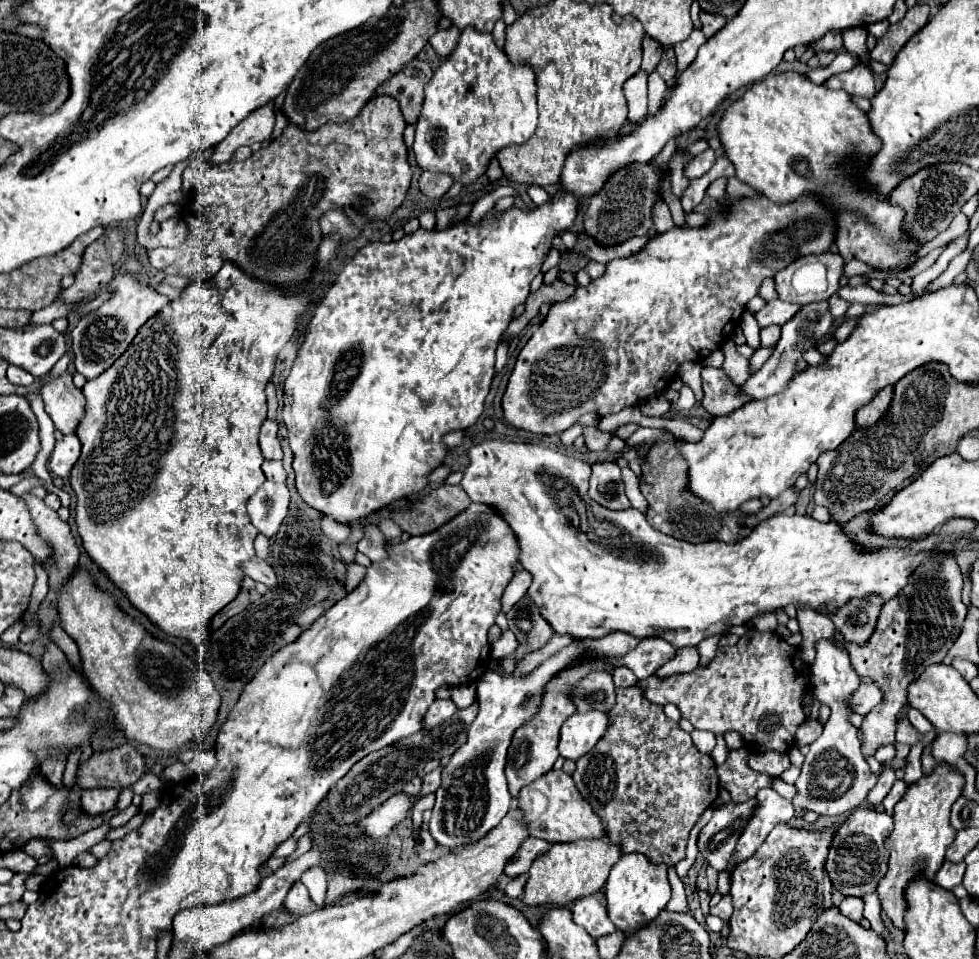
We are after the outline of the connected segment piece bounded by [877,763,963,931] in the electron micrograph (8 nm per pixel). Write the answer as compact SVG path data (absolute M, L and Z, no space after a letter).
M939 763L933 775L921 777L917 783L909 785L905 797L895 805L893 813L895 827L891 835L885 839L885 847L889 849L889 869L877 887L881 909L891 919L895 929L905 931L905 911L907 911L905 887L919 877L933 881L935 871L939 871L939 867L945 861L947 847L955 841L957 831L949 823L949 811L955 799L961 797L961 789L963 777L951 771L947 763Z

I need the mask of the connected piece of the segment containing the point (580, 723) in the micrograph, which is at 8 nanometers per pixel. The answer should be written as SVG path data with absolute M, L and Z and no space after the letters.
M587 711L571 715L563 727L559 737L559 755L565 759L577 761L581 755L589 753L595 743L603 737L607 729L607 713L603 711Z

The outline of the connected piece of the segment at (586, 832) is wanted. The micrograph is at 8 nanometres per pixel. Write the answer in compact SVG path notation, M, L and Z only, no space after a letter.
M549 771L537 781L525 785L517 799L519 807L525 811L525 821L533 837L545 839L549 843L575 843L581 839L603 839L603 823L591 805L579 795L571 775L563 771Z

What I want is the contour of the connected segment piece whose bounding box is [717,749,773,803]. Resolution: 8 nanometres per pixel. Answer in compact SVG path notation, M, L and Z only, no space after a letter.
M747 749L731 751L727 763L717 767L721 785L729 791L731 801L745 803L753 799L755 793L763 787L773 785L773 777L769 773L757 773L747 765Z

